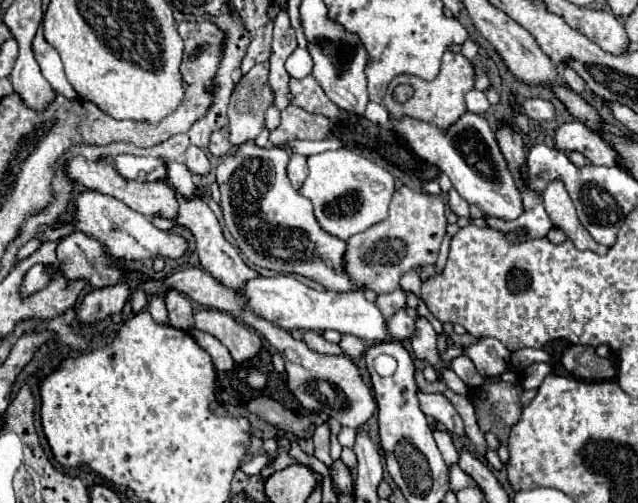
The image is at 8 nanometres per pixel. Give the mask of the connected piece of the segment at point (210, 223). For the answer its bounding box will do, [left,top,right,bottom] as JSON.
[176,195,260,289]

